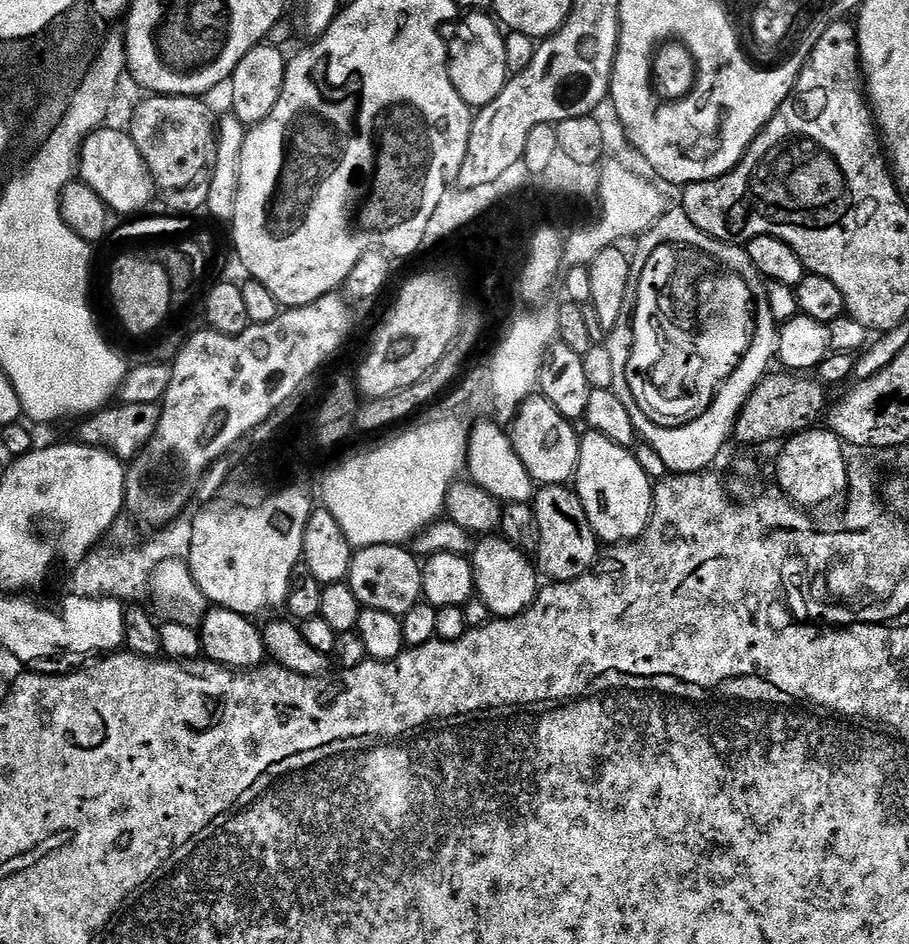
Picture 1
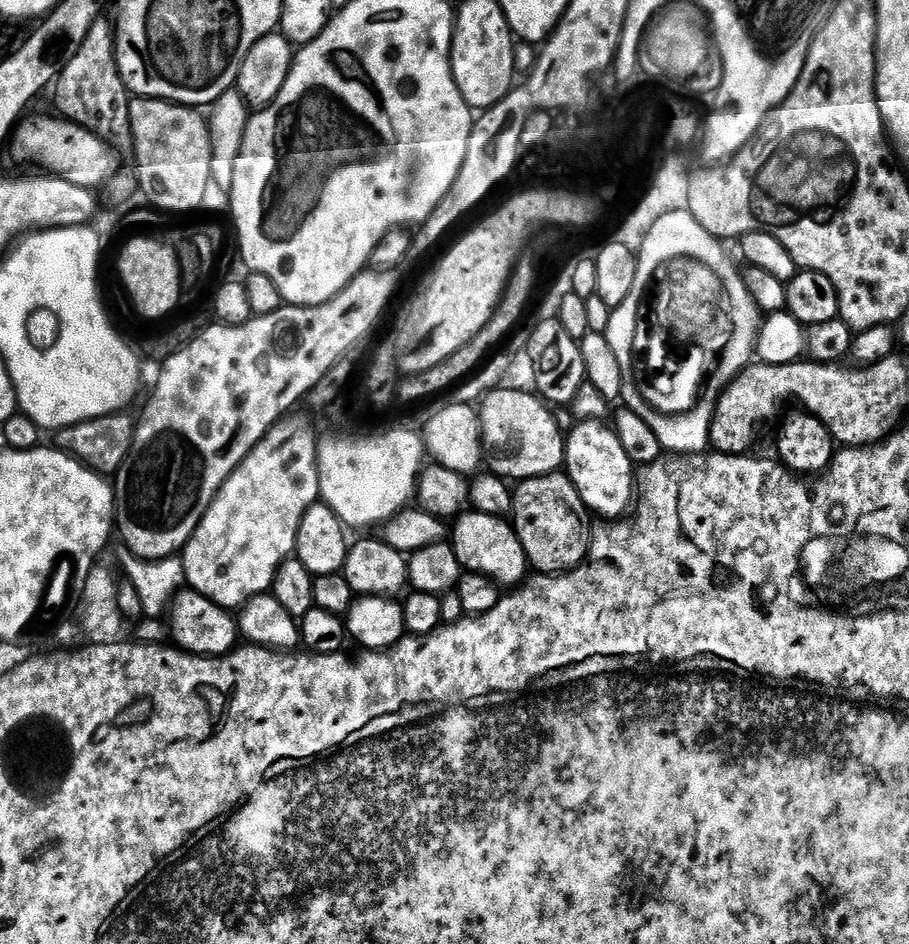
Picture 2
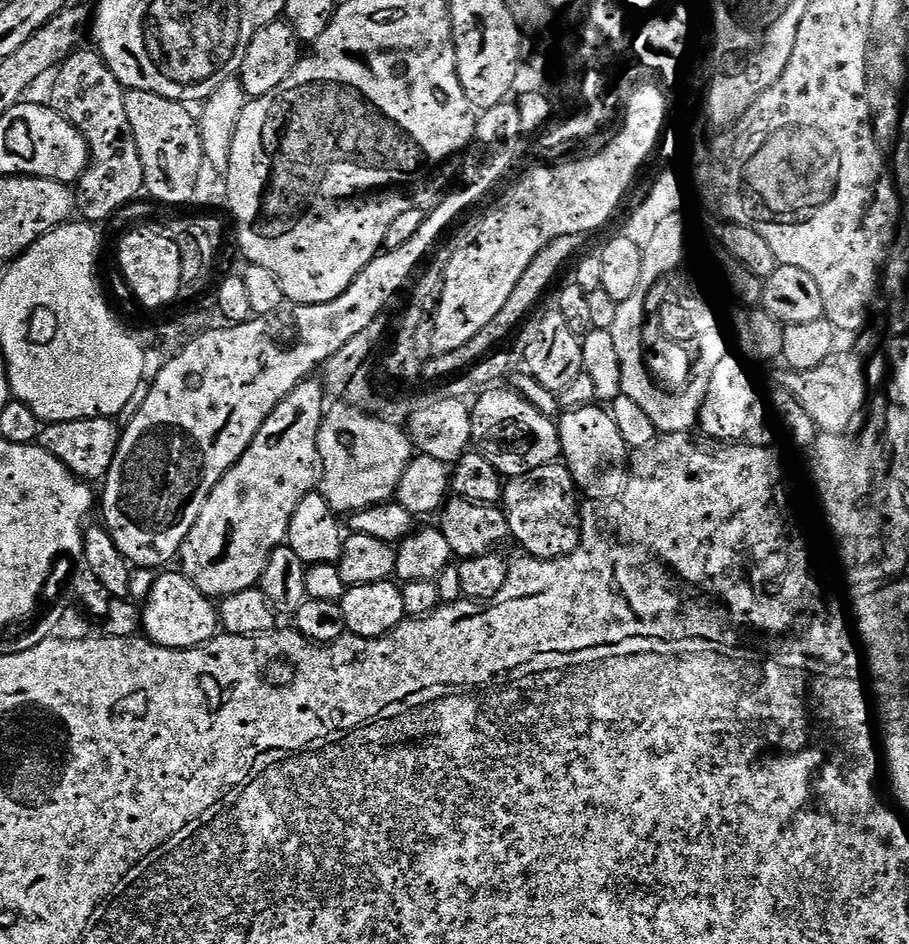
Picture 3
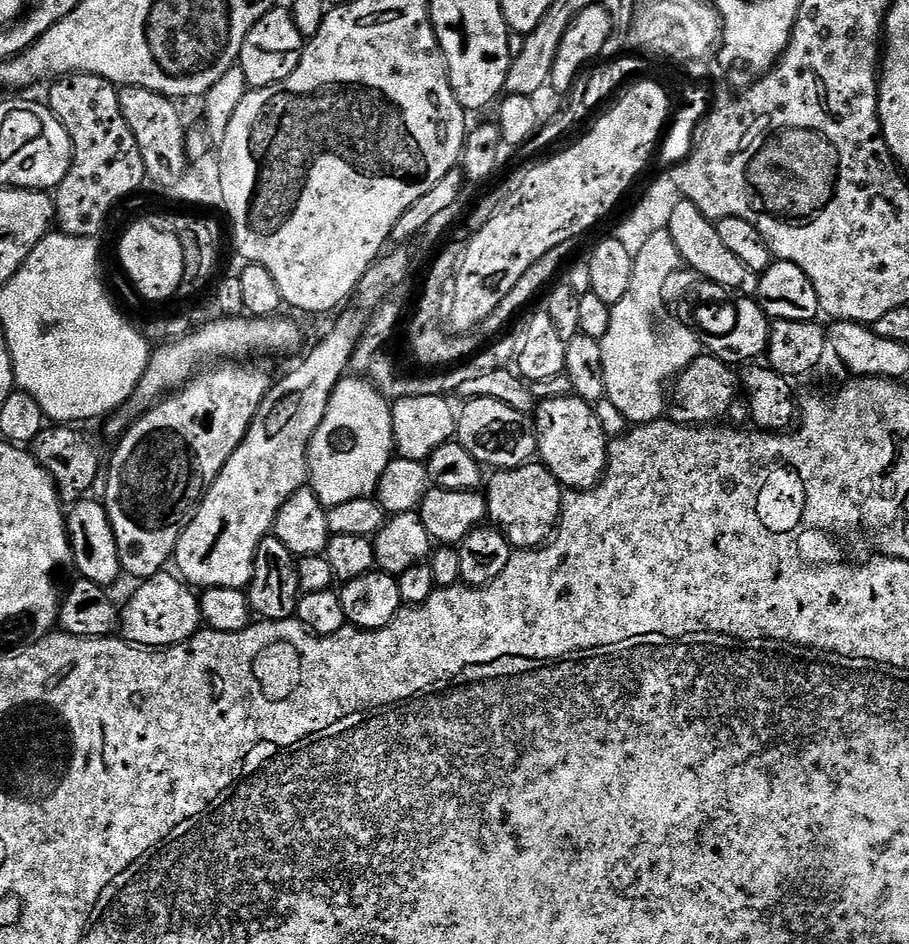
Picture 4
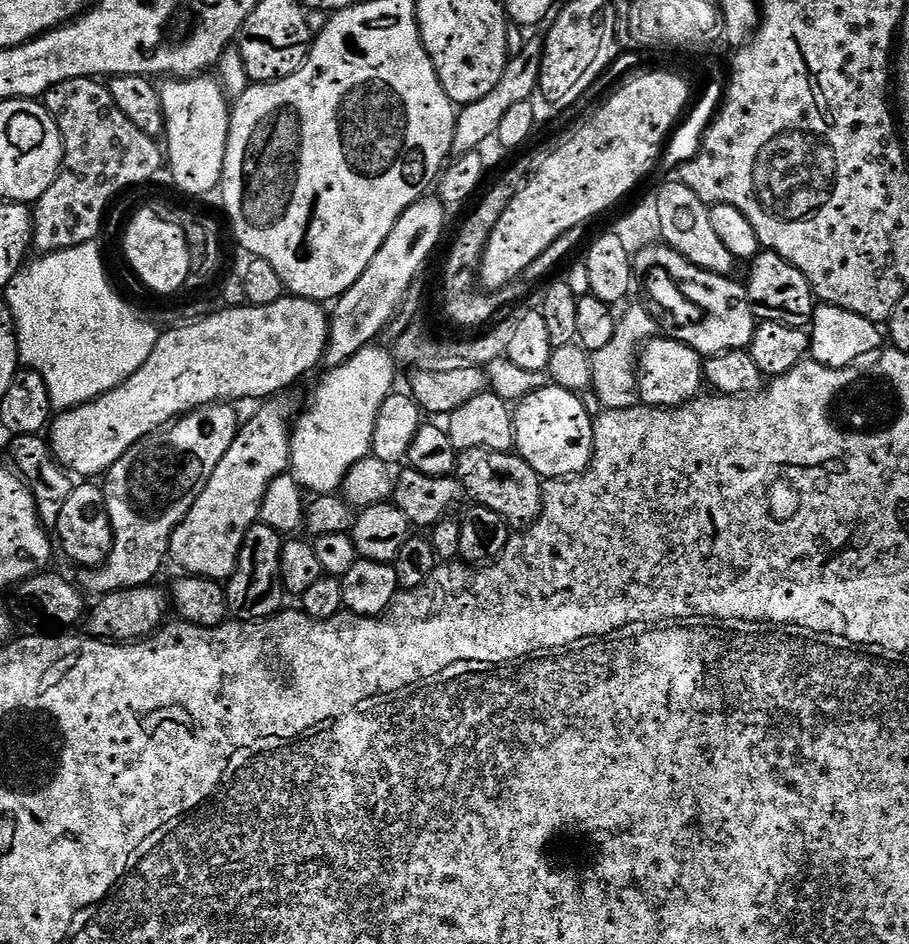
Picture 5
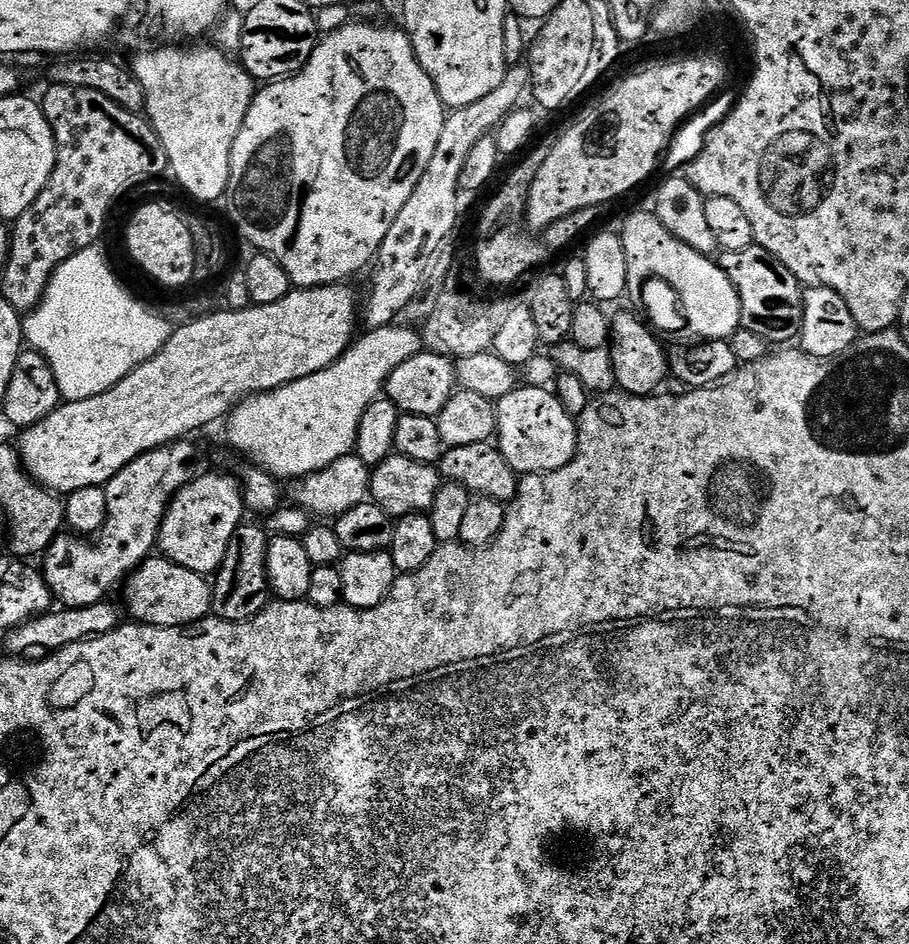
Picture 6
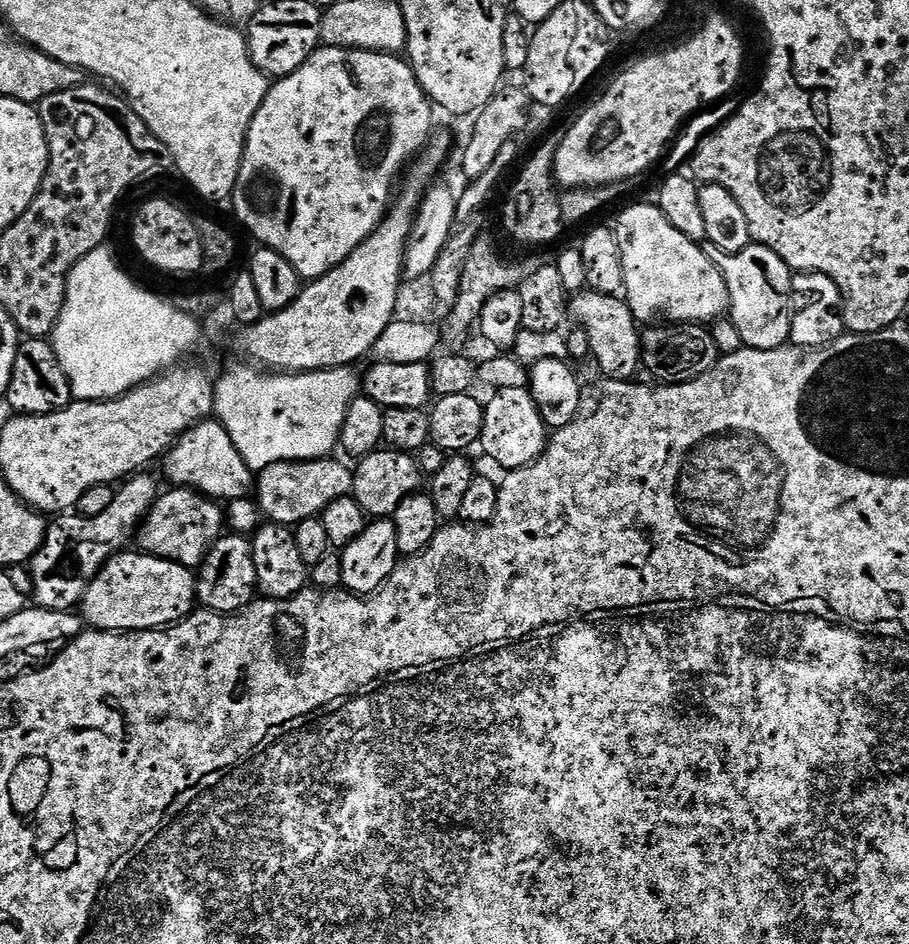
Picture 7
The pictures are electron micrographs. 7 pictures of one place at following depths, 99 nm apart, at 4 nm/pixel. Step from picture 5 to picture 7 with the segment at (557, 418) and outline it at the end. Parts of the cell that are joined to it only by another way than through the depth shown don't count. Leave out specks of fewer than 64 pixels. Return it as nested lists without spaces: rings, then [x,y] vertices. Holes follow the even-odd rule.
[[[527,387],[522,389],[502,389],[493,391],[492,397],[484,404],[484,421],[482,432],[478,441],[479,447],[484,447],[484,452],[496,464],[501,464],[504,470],[524,468],[544,453],[546,443],[546,425],[540,412],[532,400],[532,394]]]

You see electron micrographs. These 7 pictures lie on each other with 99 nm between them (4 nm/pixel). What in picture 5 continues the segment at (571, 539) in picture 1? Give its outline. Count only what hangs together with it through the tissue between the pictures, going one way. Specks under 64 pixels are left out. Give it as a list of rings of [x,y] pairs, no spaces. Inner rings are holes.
[[[465,448],[459,453],[458,478],[464,483],[465,493],[471,499],[473,496],[479,507],[494,510],[494,514],[498,514],[502,519],[508,521],[509,525],[524,524],[523,526],[531,526],[541,519],[546,495],[545,485],[542,483],[541,476],[518,454],[495,452],[485,448]]]

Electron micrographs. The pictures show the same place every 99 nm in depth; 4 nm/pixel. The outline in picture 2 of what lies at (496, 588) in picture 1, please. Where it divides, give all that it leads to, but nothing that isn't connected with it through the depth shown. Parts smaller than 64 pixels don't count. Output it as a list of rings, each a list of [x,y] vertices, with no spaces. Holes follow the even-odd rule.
[[[475,510],[465,511],[455,517],[451,525],[450,543],[464,572],[477,572],[500,586],[519,586],[529,575],[530,565],[522,550],[522,542],[507,519]]]

